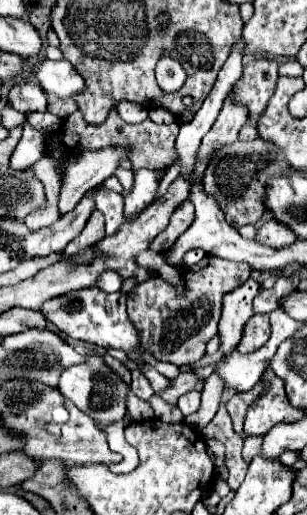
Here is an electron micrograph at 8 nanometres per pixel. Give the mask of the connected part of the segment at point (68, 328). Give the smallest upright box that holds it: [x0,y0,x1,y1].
[38,286,178,380]

